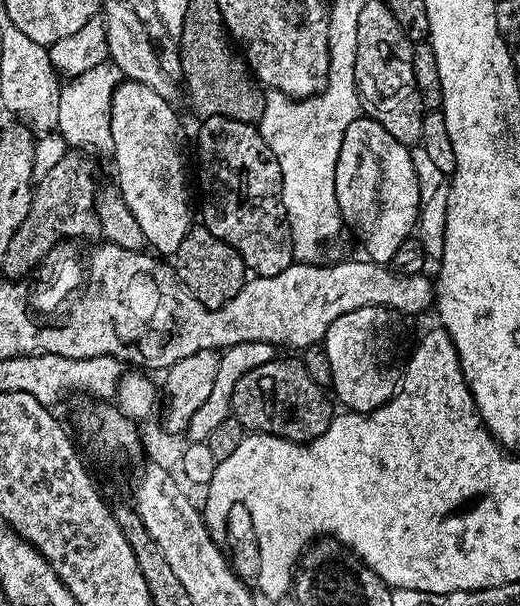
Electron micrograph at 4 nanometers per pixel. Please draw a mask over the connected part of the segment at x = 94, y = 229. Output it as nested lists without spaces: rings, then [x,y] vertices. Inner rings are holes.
[[[68,152],[42,178],[36,179],[33,187],[31,208],[27,212],[27,220],[19,224],[21,230],[41,230],[41,226],[49,226],[49,230],[57,230],[49,242],[64,242],[75,238],[93,238],[101,234],[101,225],[97,219],[95,199],[99,186],[93,183],[93,166],[77,152]]]

